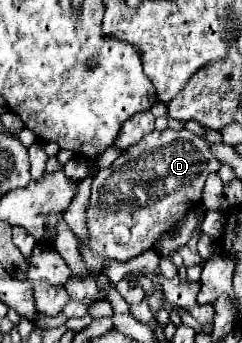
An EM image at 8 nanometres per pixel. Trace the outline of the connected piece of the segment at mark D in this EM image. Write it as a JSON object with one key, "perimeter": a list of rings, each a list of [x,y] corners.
{"perimeter":[[[166,128],[164,132],[150,132],[144,136],[138,144],[124,150],[108,168],[102,168],[92,182],[92,196],[86,212],[88,222],[88,244],[80,246],[80,252],[86,260],[86,266],[90,270],[100,272],[102,262],[108,258],[114,258],[118,262],[126,262],[140,252],[154,248],[154,244],[170,232],[178,222],[184,220],[184,216],[194,210],[202,202],[202,190],[204,182],[210,174],[216,174],[220,170],[222,162],[212,154],[210,144],[196,134],[190,134],[188,130],[176,132],[172,128]]]}

